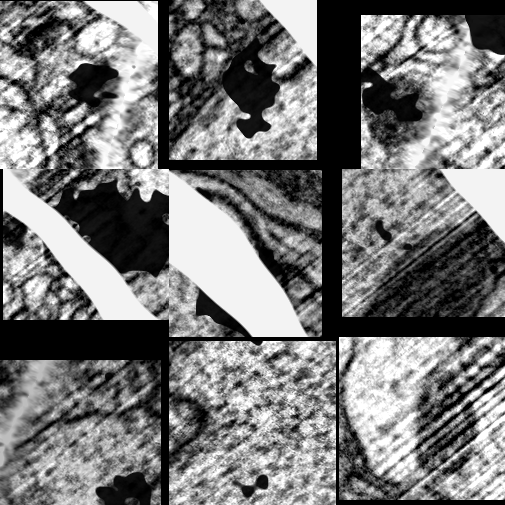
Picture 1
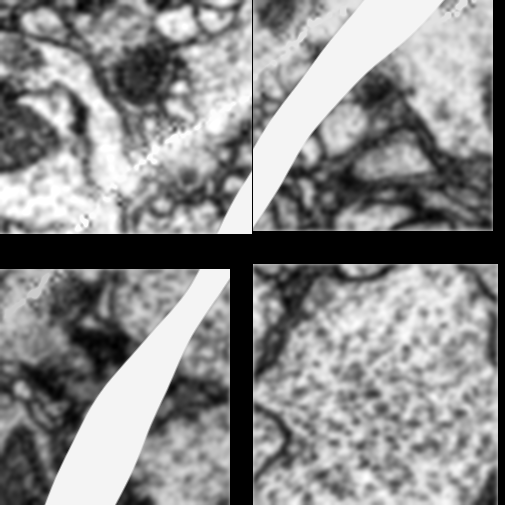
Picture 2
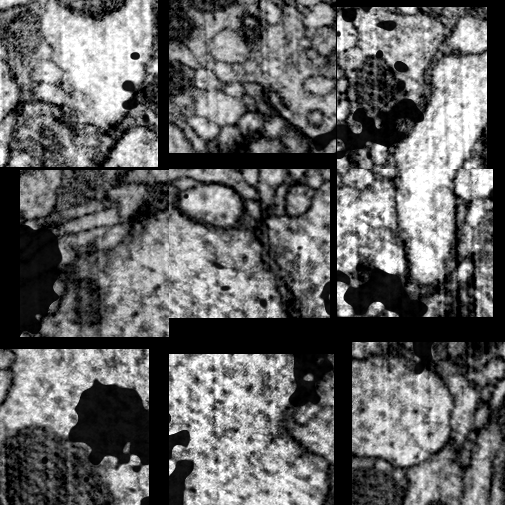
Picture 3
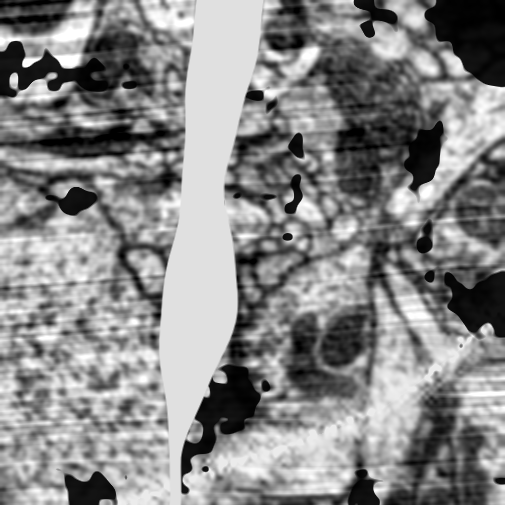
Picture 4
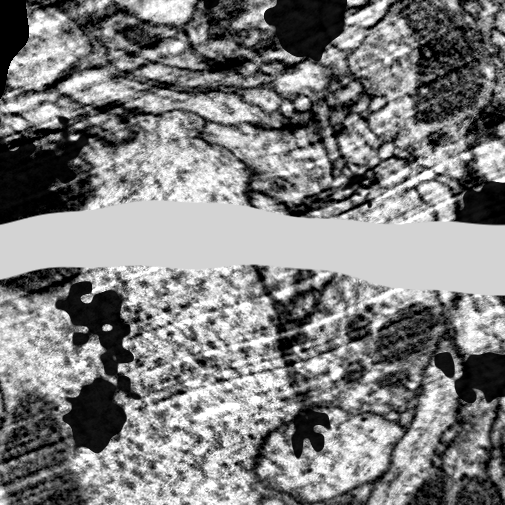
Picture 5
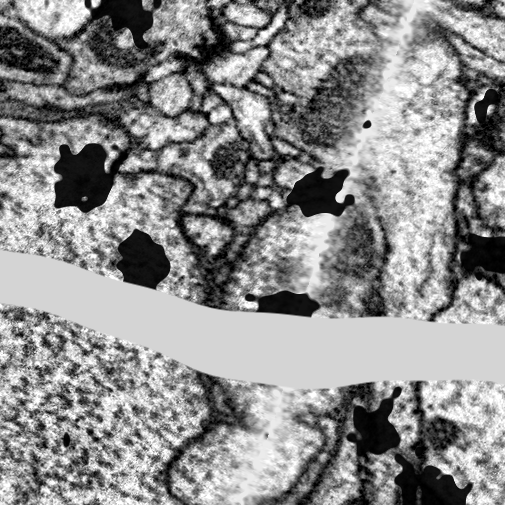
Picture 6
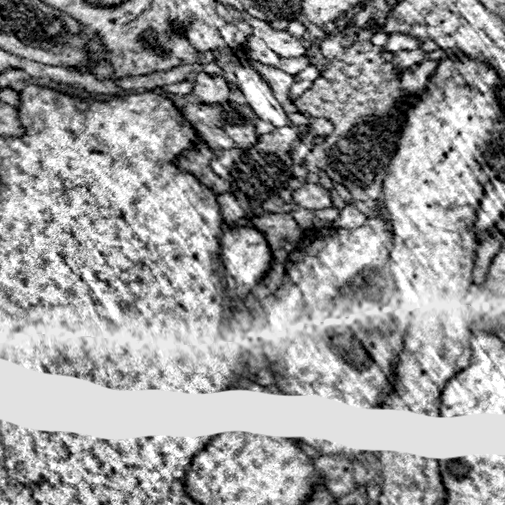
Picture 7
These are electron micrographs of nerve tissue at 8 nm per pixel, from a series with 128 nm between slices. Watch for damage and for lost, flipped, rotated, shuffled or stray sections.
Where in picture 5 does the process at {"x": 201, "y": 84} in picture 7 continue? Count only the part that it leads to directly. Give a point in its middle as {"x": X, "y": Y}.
{"x": 267, "y": 98}

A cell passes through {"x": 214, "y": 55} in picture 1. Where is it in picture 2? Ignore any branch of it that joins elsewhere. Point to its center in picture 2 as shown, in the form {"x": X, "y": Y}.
{"x": 286, "y": 209}

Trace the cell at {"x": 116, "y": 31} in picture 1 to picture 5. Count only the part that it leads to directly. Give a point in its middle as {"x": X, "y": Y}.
{"x": 370, "y": 14}

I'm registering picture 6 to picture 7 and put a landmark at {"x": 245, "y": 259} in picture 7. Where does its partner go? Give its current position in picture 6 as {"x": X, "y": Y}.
{"x": 223, "y": 238}

